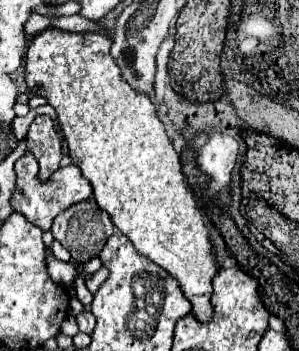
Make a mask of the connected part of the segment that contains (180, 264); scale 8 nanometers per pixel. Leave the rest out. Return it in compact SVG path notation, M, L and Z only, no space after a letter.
M46 29L46 31L42 31L40 35L36 35L36 37L32 39L32 43L30 43L28 51L26 51L26 81L28 81L28 87L30 87L34 93L46 97L48 103L56 109L58 119L60 119L62 133L64 133L66 143L68 143L70 159L72 159L74 165L78 163L82 175L90 181L90 185L92 185L92 189L94 189L94 199L96 199L98 207L104 209L104 211L110 215L112 223L132 241L132 245L134 245L134 249L136 249L138 253L142 253L144 257L148 257L150 261L154 261L156 265L160 265L162 269L166 269L166 271L178 281L178 285L180 285L184 297L186 297L186 299L190 301L190 305L192 305L192 311L190 311L190 313L192 313L200 323L208 323L208 321L212 321L212 315L214 315L214 307L212 307L212 303L210 303L210 297L212 297L212 279L214 279L214 277L220 273L220 269L222 269L222 267L218 265L218 261L216 261L214 251L212 251L214 245L212 245L212 239L210 239L210 231L208 231L208 227L204 225L202 213L200 213L200 209L196 207L196 199L194 199L194 195L192 195L192 191L190 191L190 187L188 187L188 183L186 183L184 173L180 171L180 169L182 169L180 155L174 151L174 147L172 147L172 143L170 143L170 139L168 139L168 135L166 135L166 131L164 131L164 125L162 125L160 119L156 117L156 109L154 109L152 101L150 101L146 95L136 93L136 91L122 79L120 69L118 69L118 65L114 63L112 55L110 55L110 45L112 45L110 39L106 39L106 37L98 35L98 33L66 33L66 31L60 31L60 29Z

